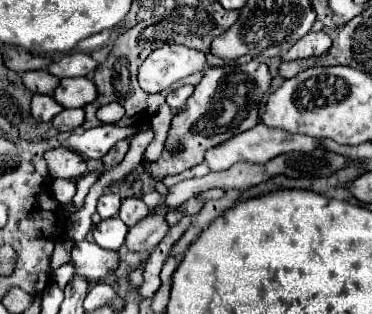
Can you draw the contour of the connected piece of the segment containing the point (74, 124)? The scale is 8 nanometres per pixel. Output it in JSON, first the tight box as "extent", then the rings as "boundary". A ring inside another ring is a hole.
{"extent":[53,108,85,132],"boundary":[[[75,108],[75,110],[63,110],[61,114],[57,114],[57,118],[53,118],[53,126],[59,132],[71,132],[75,128],[79,128],[85,120],[85,110],[83,108]]]}

